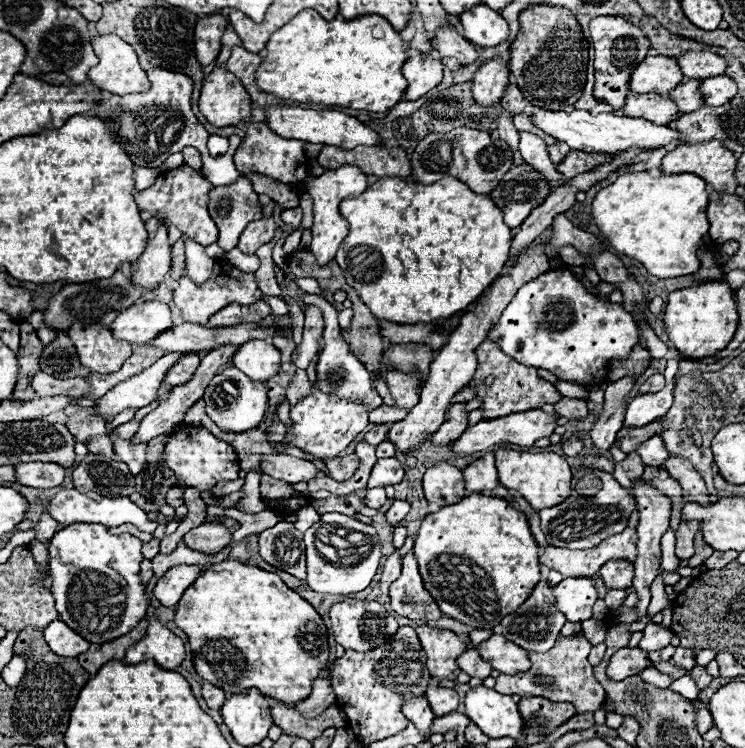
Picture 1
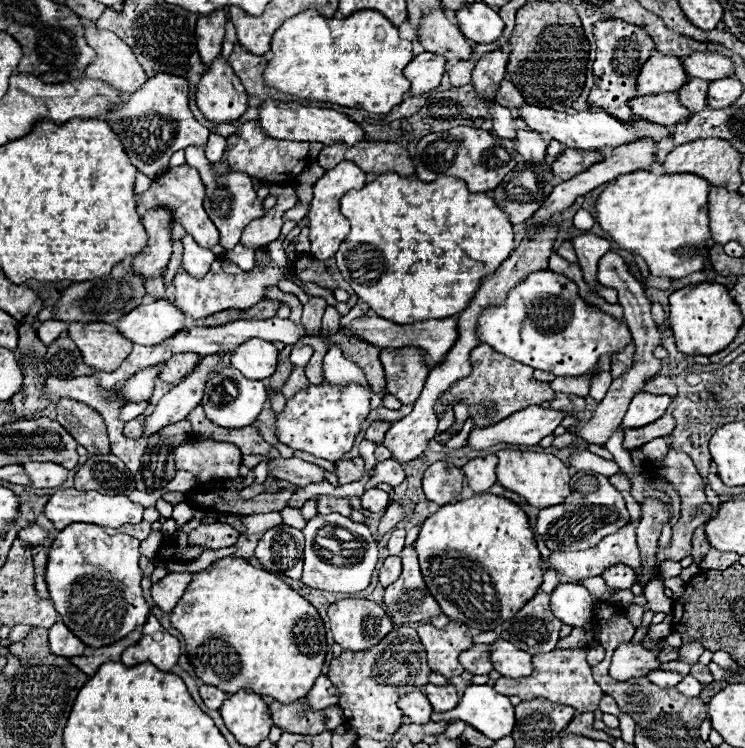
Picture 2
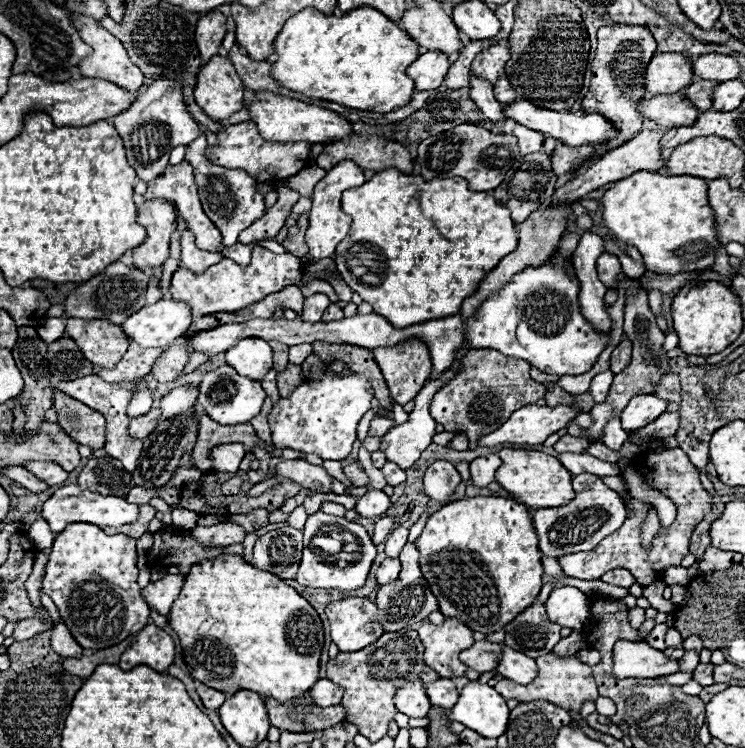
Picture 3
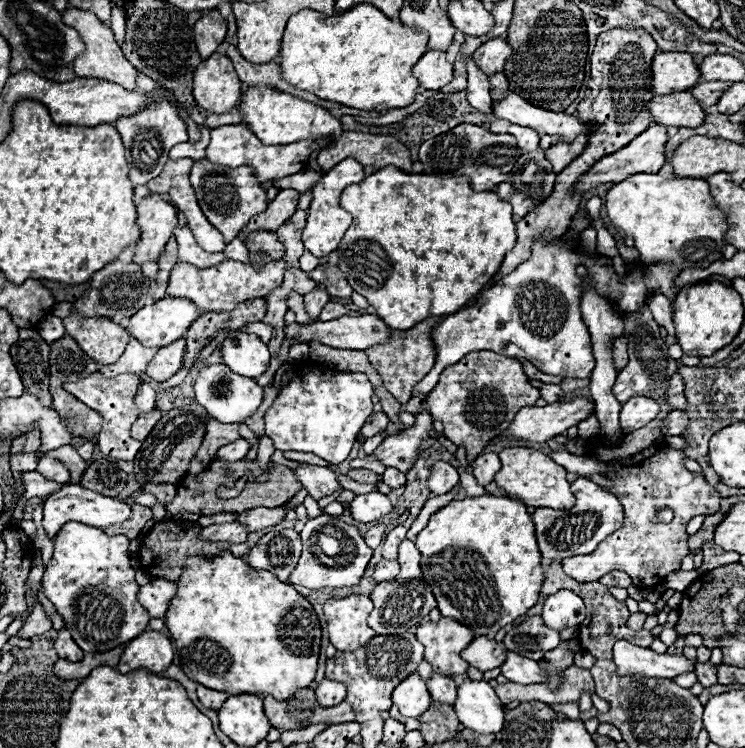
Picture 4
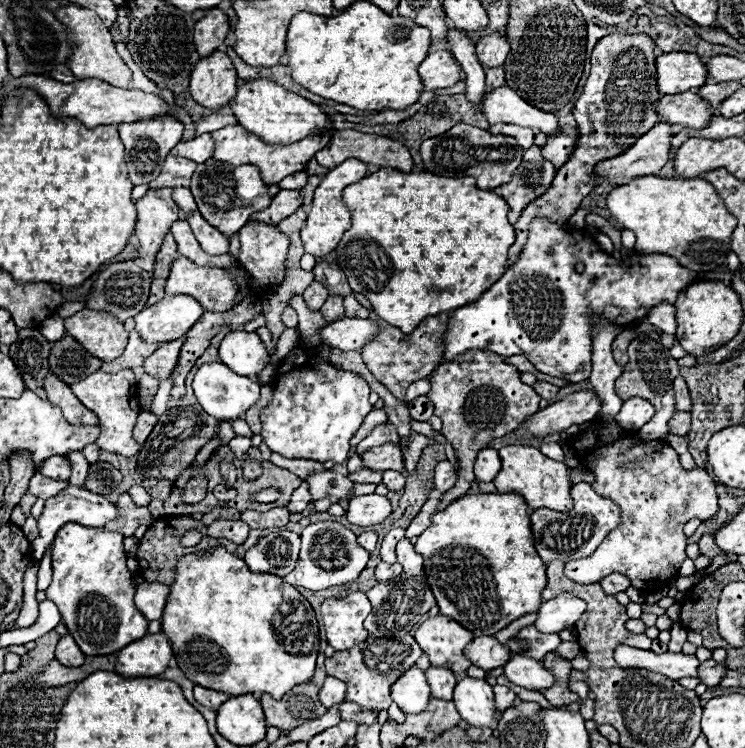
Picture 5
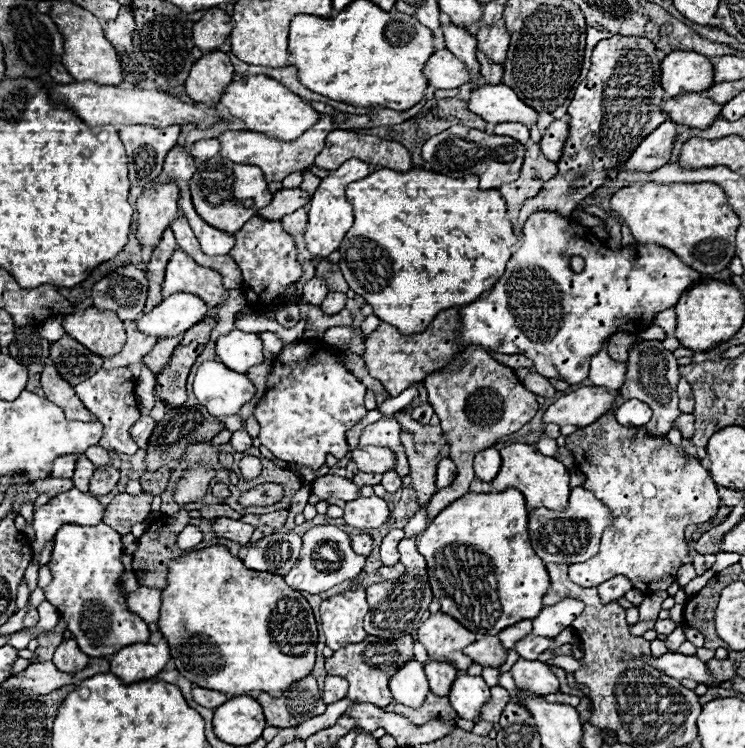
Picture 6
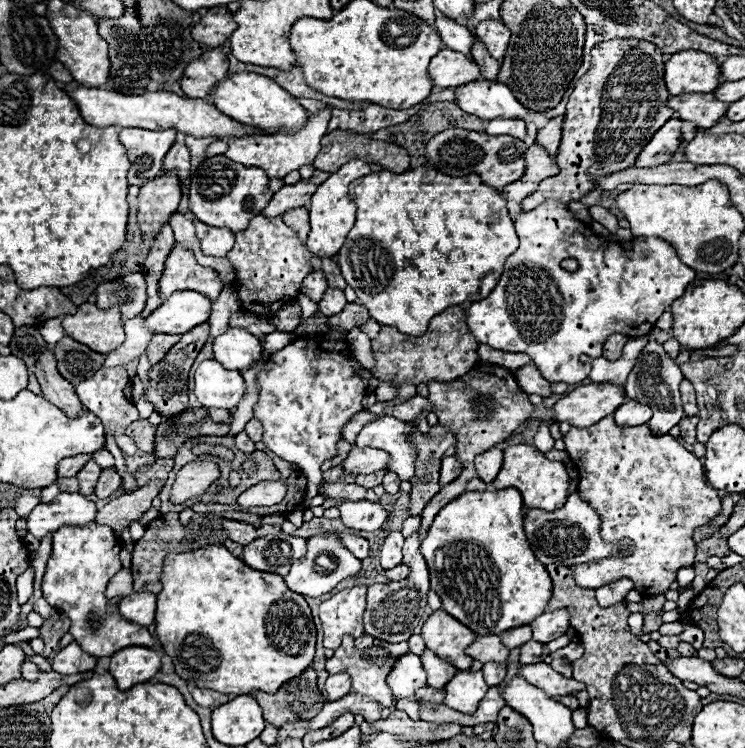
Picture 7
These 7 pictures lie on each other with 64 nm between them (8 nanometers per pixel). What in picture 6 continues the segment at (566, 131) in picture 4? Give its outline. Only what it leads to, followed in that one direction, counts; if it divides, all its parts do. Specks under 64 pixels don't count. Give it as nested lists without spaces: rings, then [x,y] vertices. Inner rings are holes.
[[[484,84],[470,90],[468,110],[482,116],[486,122],[524,122],[532,126],[538,118],[538,112],[530,106],[524,106],[512,88],[504,84]]]

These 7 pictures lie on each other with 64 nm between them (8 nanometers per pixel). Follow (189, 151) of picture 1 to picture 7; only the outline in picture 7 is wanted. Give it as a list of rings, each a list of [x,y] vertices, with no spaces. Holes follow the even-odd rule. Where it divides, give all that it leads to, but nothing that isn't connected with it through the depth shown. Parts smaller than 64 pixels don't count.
[[[224,156],[206,158],[190,178],[190,212],[208,226],[230,228],[232,232],[248,228],[248,222],[264,210],[274,194],[268,188],[270,178],[264,170],[248,170],[248,166],[240,166]]]

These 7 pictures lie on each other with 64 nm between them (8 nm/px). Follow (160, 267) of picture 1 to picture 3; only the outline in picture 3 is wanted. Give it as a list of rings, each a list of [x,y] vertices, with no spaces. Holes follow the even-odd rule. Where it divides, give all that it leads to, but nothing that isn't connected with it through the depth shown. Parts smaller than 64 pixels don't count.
[[[146,200],[138,210],[138,224],[146,228],[146,240],[134,250],[134,266],[160,268],[168,258],[168,242],[176,230],[176,210],[166,200]]]

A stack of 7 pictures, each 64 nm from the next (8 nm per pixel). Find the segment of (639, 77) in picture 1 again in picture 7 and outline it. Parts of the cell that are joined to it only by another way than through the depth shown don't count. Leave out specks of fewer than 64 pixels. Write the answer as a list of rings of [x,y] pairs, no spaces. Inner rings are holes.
[[[676,52],[666,62],[664,80],[672,96],[682,92],[714,92],[720,86],[720,64],[704,52]]]

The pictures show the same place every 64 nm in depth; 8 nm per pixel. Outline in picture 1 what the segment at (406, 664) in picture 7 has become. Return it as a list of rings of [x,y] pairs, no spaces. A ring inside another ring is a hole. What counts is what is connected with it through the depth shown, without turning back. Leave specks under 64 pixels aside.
[[[422,696],[422,698],[412,698],[410,702],[406,702],[402,706],[402,712],[404,716],[416,724],[418,730],[426,732],[434,720],[434,714],[432,714],[432,708],[428,706],[428,700]]]

